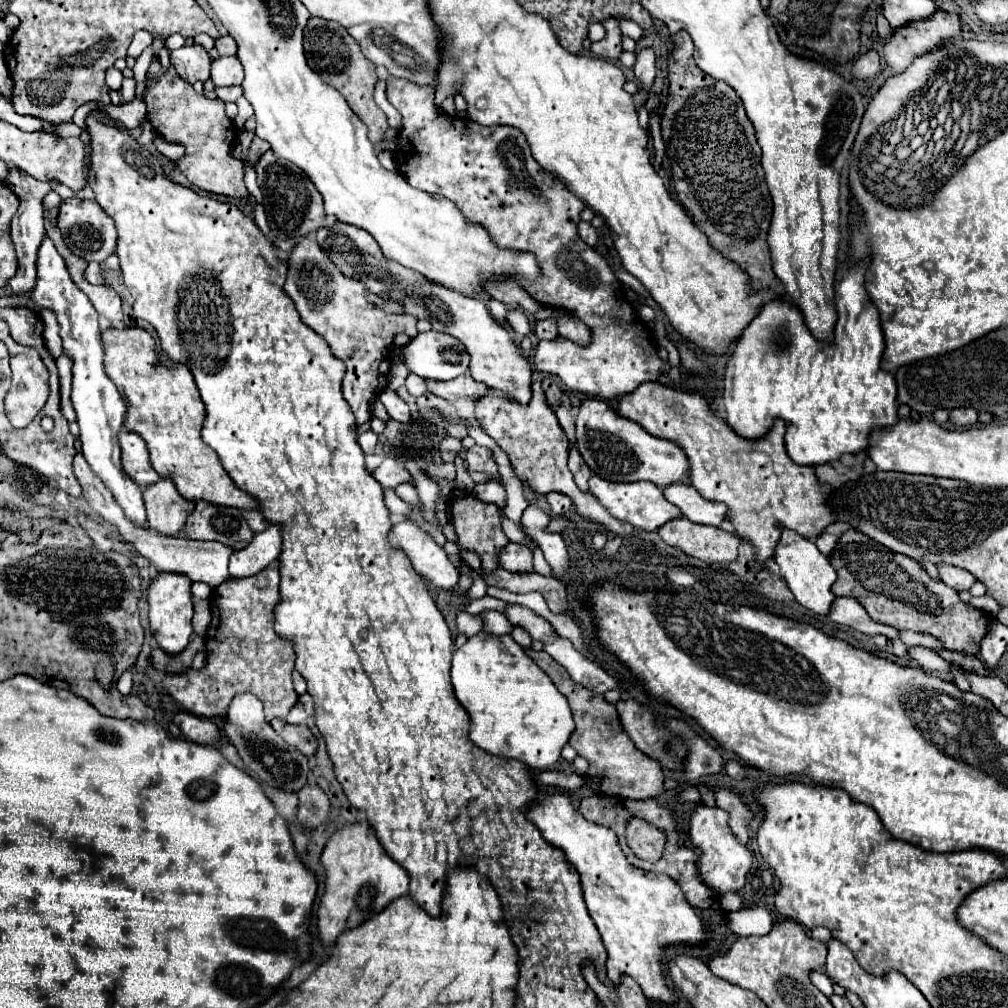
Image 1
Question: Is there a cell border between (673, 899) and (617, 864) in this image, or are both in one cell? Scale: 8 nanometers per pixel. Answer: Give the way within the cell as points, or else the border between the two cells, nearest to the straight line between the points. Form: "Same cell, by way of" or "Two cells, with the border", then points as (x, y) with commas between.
Same cell, by way of (654, 886)

